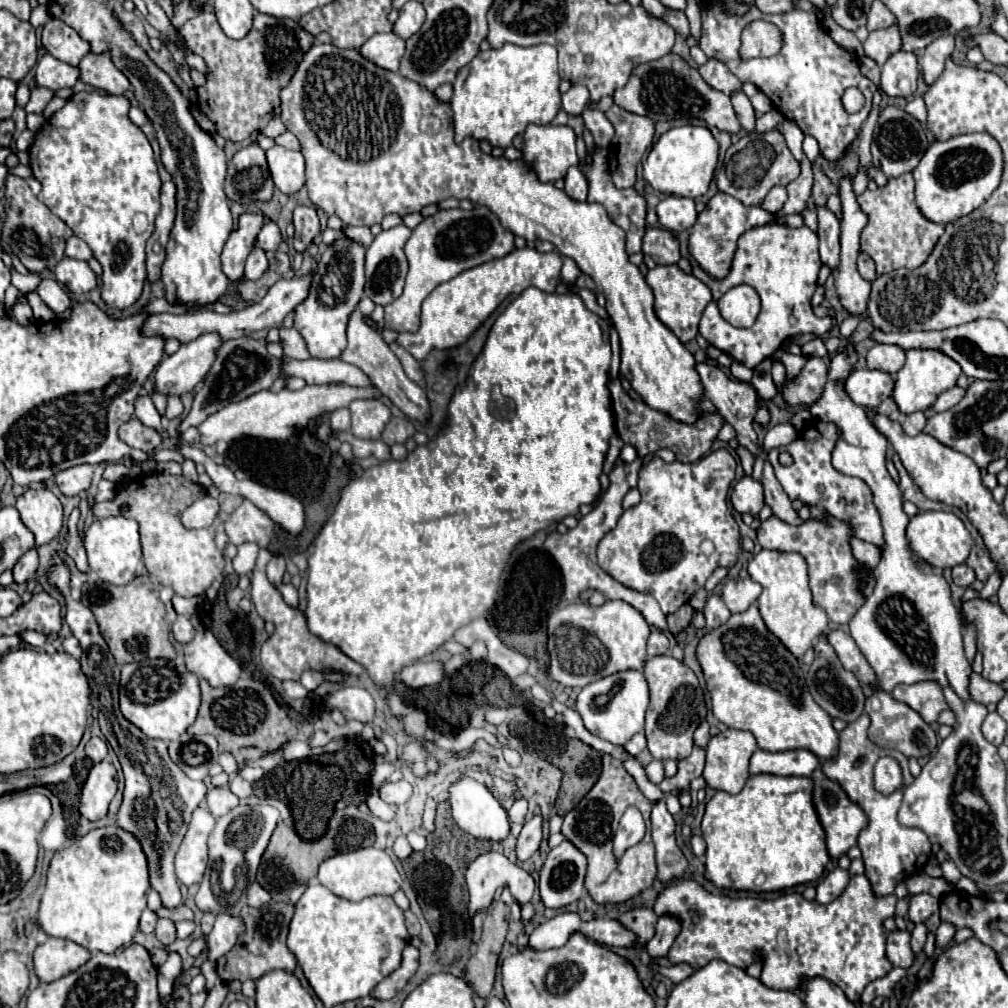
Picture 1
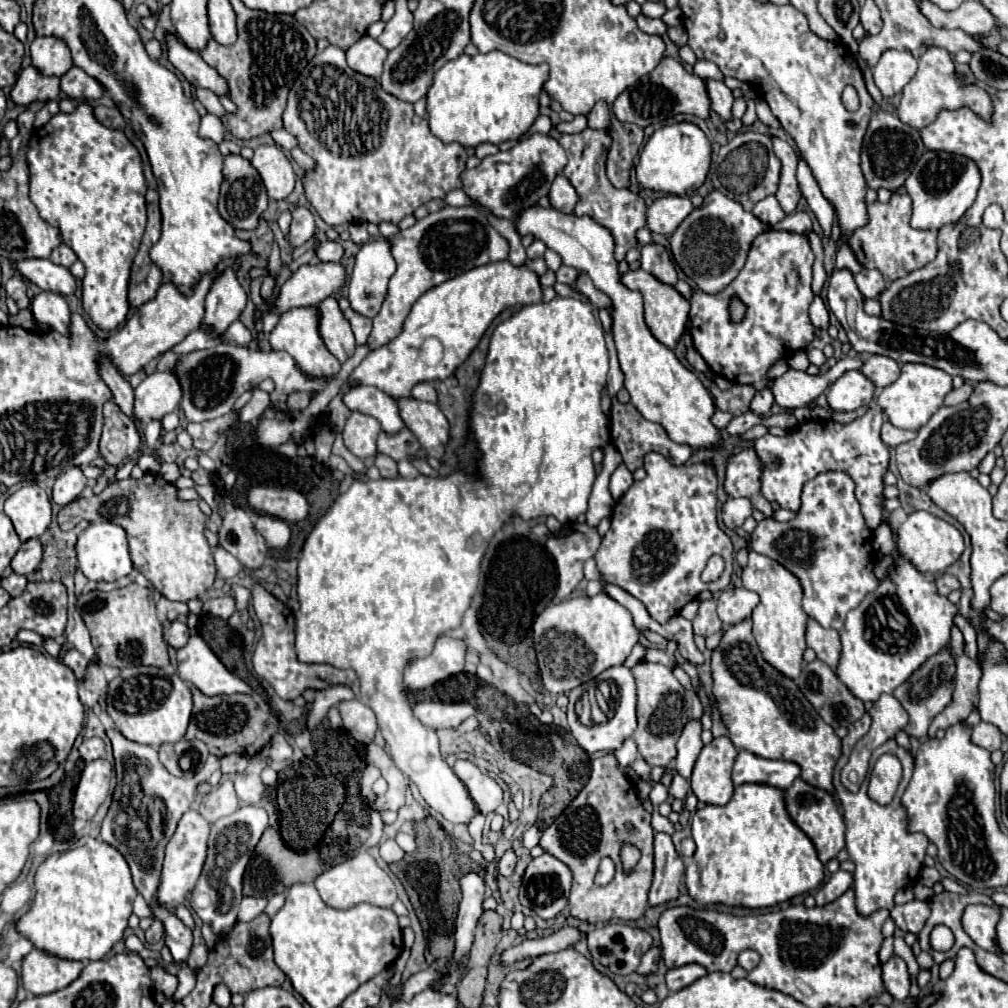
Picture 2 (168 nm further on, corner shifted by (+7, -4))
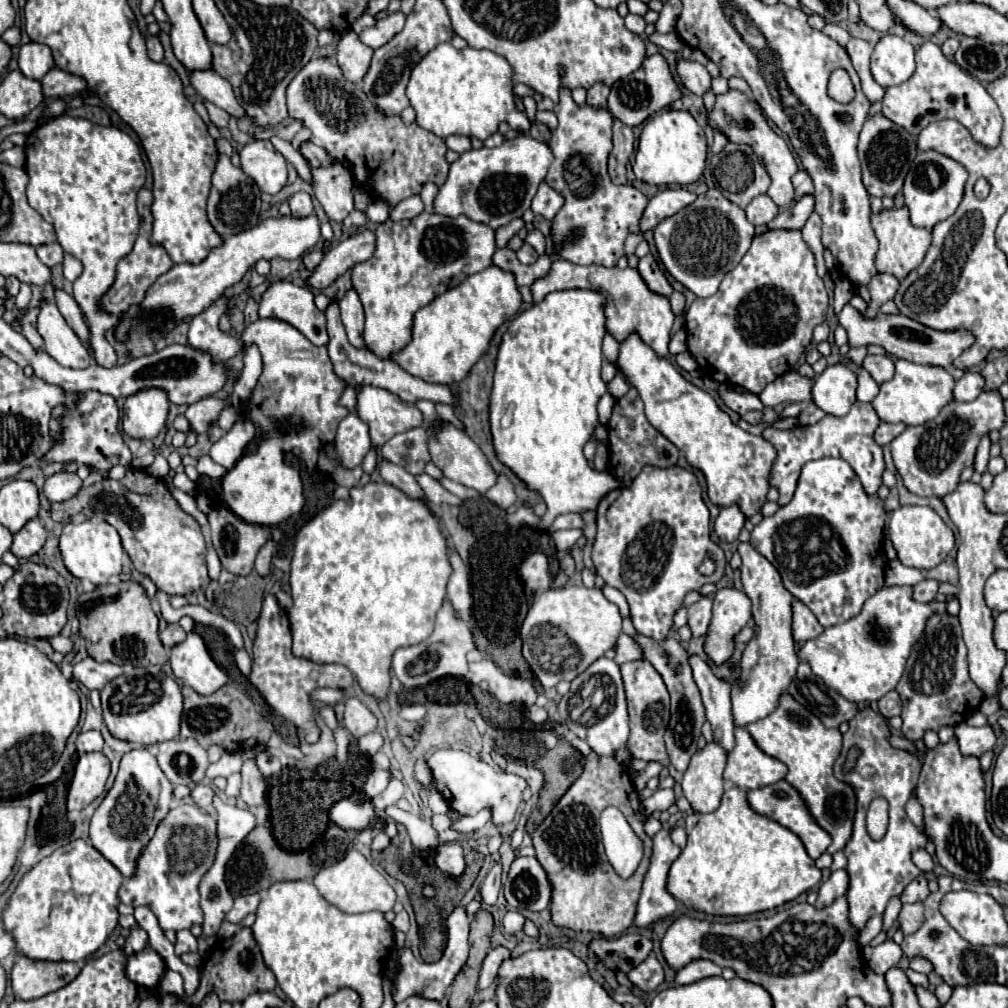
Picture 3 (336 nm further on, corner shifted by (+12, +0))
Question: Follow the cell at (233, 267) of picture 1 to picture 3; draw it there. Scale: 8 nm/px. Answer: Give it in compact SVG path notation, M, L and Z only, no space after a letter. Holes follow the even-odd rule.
M220 298L216 306L210 306L208 310L194 316L188 330L188 346L210 354L212 362L226 362L242 350L238 338L234 338L230 332L220 330L218 326L218 320L222 314L226 314L226 310L228 310L228 302Z

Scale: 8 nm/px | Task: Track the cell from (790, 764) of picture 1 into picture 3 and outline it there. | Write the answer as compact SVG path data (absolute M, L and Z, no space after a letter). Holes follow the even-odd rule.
M746 728L736 730L736 748L728 754L728 764L724 770L724 778L730 780L738 788L756 788L756 786L768 786L786 776L788 768L764 754L756 742L752 742L752 736Z

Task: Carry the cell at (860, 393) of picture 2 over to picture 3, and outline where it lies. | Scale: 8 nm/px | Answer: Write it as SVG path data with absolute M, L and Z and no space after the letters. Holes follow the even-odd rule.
M844 364L826 366L826 370L814 378L814 384L812 384L812 402L820 410L824 410L826 414L832 414L832 416L848 414L852 402L856 402L856 374L850 368L846 368Z

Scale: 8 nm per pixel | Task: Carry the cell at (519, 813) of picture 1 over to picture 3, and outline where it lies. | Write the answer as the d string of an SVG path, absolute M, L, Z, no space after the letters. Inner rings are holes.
M482 810L482 812L478 812L476 816L454 820L454 822L450 824L450 828L452 828L454 832L458 832L460 836L468 836L470 832L474 832L474 830L482 828L482 826L484 826L488 820L490 820L490 814L488 814L488 810Z

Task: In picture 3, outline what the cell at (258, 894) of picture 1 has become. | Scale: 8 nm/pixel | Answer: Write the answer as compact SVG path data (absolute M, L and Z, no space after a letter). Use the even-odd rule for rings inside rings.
M248 894L248 896L238 896L234 900L234 908L226 914L228 922L240 922L244 916L256 912L256 906L260 902L260 894Z

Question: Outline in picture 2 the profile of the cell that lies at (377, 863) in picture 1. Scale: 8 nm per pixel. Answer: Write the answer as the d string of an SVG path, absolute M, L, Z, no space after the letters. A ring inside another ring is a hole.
M365 850L359 852L357 856L341 862L341 864L329 868L321 876L317 876L315 888L327 906L341 908L341 910L353 908L355 904L361 904L361 902L369 902L369 904L375 904L381 908L391 908L391 904L397 900L395 884L391 882L387 872L377 866L375 858Z

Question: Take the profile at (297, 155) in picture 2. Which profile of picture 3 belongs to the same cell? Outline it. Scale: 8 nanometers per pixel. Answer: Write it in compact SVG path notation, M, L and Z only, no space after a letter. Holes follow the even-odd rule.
M334 164L328 170L312 170L316 198L324 206L330 220L342 224L342 220L354 208L354 174L344 164Z

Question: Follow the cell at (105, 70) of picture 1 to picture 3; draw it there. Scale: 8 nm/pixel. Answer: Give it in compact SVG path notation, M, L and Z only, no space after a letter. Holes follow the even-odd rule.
M52 68L40 80L40 84L42 84L42 94L44 94L46 100L76 96L76 94L86 90L82 78L76 78L72 74L64 74L64 70L60 70L60 68Z

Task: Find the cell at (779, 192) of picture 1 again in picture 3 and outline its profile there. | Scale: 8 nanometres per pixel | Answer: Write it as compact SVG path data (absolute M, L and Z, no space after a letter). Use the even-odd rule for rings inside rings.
M768 194L756 196L748 208L746 208L748 220L756 226L756 224L768 224L776 214L778 214L778 206L772 202L772 198Z

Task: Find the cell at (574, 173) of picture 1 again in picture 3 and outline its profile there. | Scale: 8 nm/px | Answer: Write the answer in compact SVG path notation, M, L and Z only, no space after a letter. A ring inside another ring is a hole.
M546 182L540 184L536 196L532 198L532 212L538 216L544 216L546 220L552 220L556 216L556 212L562 208L564 198L552 190Z

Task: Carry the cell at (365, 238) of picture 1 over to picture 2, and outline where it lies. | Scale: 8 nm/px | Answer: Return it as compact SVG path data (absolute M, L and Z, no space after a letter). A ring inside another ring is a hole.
M325 240L317 248L317 256L321 262L339 262L343 258L343 254L345 254L345 248L333 240Z

